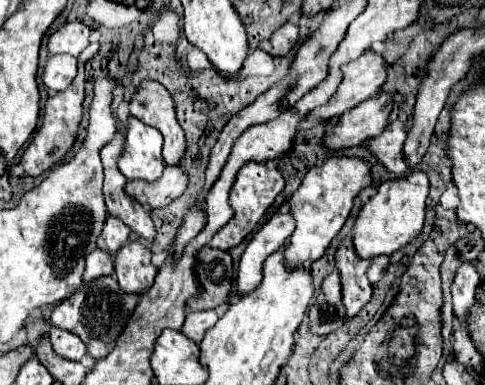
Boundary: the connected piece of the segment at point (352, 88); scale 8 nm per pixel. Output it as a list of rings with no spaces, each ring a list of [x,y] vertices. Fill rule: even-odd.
[[[364,53],[360,59],[342,67],[344,79],[338,91],[330,97],[330,101],[310,115],[318,115],[322,119],[338,117],[346,109],[360,105],[366,99],[372,99],[380,93],[386,77],[388,77],[388,61],[378,53]]]

